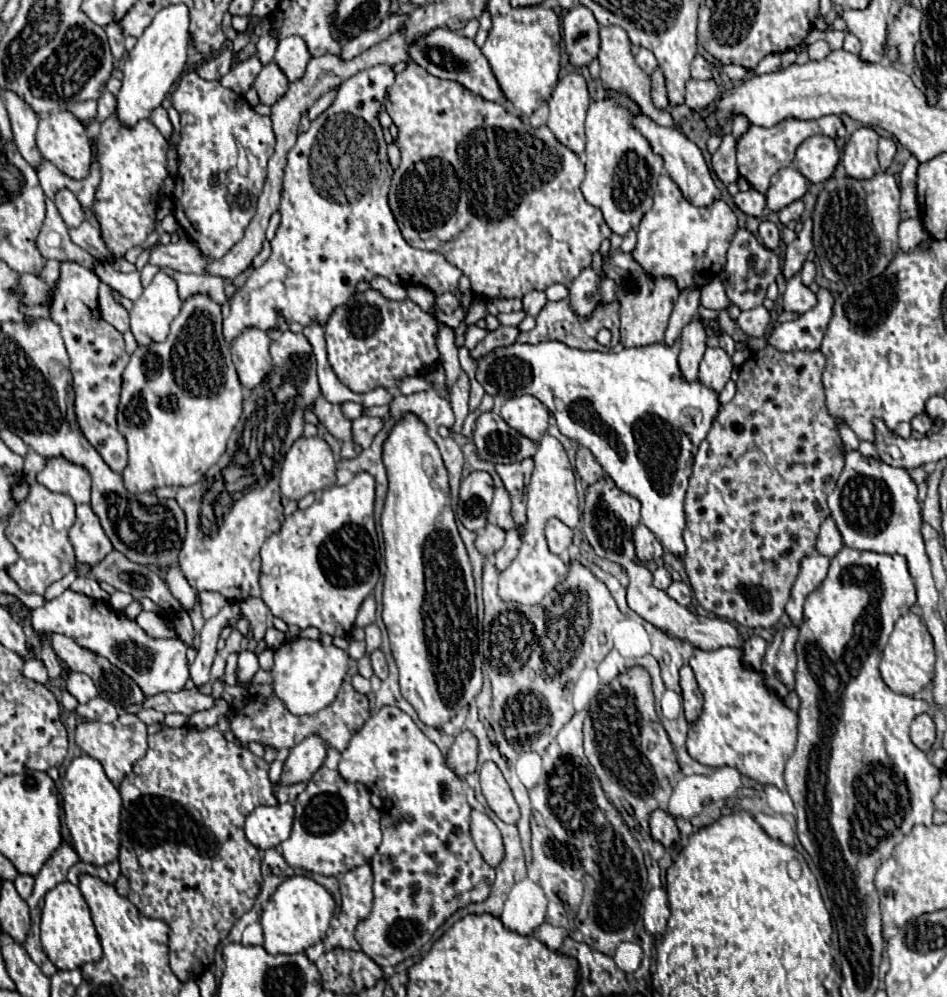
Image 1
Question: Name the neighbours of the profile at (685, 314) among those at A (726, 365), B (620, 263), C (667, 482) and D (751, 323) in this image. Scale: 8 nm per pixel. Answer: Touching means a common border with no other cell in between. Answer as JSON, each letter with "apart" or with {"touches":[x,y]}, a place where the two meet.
{"A":"apart","B":{"touches":[670,314]},"C":{"touches":[670,344]},"D":"apart"}

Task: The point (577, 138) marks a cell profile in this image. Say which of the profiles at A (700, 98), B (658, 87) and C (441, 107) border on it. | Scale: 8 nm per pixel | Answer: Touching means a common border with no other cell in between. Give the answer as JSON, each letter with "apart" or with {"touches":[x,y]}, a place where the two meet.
{"A":"apart","B":"apart","C":{"touches":[562,143]}}

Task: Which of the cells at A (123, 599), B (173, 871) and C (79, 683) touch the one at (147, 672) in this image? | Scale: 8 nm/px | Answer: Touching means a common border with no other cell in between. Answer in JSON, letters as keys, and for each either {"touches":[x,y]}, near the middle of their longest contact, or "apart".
{"A":{"touches":[113,607]},"B":"apart","C":"apart"}

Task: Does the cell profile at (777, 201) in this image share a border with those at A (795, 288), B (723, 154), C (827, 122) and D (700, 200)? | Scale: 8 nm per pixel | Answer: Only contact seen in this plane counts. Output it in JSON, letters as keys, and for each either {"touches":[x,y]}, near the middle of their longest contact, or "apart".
{"A":"apart","B":"apart","C":{"touches":[774,174]},"D":"apart"}

